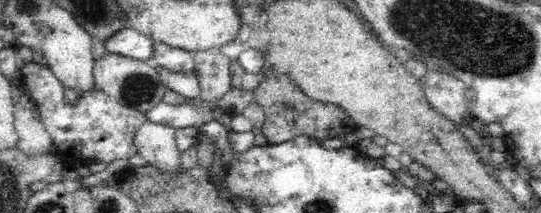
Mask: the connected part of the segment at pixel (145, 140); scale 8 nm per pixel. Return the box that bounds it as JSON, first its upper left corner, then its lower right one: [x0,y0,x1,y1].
[133,120,184,174]

